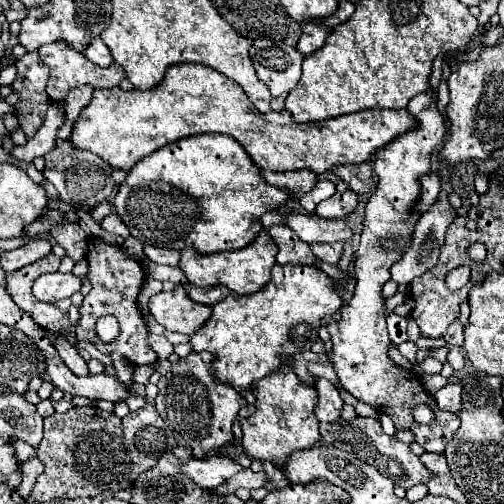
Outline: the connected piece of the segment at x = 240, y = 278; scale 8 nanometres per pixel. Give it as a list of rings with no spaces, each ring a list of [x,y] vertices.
[[[262,230],[256,236],[256,240],[252,244],[248,244],[246,248],[242,248],[242,250],[200,256],[194,250],[184,248],[182,250],[180,268],[184,270],[188,282],[198,286],[198,288],[208,288],[208,286],[224,284],[224,286],[228,286],[236,294],[254,294],[254,292],[262,290],[270,282],[272,268],[276,264],[276,254],[278,254],[276,248],[278,246],[274,244],[274,240],[270,240],[270,236],[266,236],[266,230]]]

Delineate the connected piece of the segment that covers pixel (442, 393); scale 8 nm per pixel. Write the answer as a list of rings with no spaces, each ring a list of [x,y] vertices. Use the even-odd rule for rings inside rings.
[[[449,383],[442,388],[442,390],[438,390],[436,394],[434,394],[434,398],[436,398],[436,402],[438,402],[438,406],[442,408],[442,410],[450,410],[450,412],[458,412],[461,409],[461,393],[462,393],[463,385],[460,383]]]

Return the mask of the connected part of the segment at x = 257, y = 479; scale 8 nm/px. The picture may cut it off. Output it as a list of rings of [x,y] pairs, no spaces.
[[[248,468],[248,470],[242,470],[242,472],[234,474],[230,480],[226,480],[226,484],[222,484],[214,490],[208,490],[208,492],[210,494],[234,494],[236,488],[254,490],[254,488],[262,488],[264,484],[266,484],[266,474],[264,472],[252,472]]]

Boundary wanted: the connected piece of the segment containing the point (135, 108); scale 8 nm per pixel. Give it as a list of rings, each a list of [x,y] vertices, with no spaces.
[[[176,64],[170,66],[162,82],[150,90],[128,90],[124,92],[122,88],[110,88],[110,90],[94,90],[92,100],[88,106],[82,108],[78,120],[72,126],[72,136],[70,144],[72,148],[78,150],[90,150],[96,156],[102,156],[112,168],[120,170],[130,170],[136,162],[140,162],[144,156],[156,152],[158,148],[194,136],[194,134],[206,134],[206,132],[216,132],[216,134],[228,134],[240,146],[248,152],[252,162],[258,168],[270,168],[276,172],[284,170],[314,170],[318,174],[324,174],[336,164],[360,164],[366,162],[378,148],[394,140],[396,136],[404,134],[414,126],[414,118],[410,116],[408,110],[362,110],[356,114],[344,114],[336,118],[328,118],[322,122],[314,124],[294,124],[290,120],[288,110],[280,112],[268,112],[261,114],[249,100],[242,88],[226,78],[224,74],[206,68],[202,64]]]

